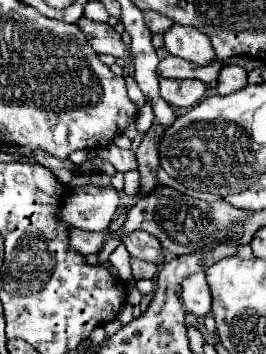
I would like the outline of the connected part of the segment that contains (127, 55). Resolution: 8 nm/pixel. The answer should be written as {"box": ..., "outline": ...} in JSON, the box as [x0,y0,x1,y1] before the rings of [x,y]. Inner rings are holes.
{"box":[78,17,132,65],"outline":[[[80,17],[78,25],[86,33],[86,37],[92,43],[96,53],[114,55],[116,59],[122,59],[126,65],[132,63],[132,51],[124,45],[120,33],[116,33],[114,27],[110,27],[108,23],[94,23],[86,17]]]}

